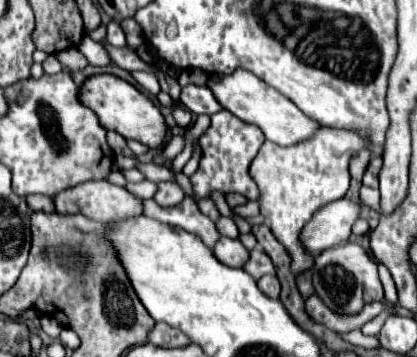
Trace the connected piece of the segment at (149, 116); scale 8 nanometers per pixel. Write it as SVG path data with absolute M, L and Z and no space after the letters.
M94 75L88 77L80 89L80 101L96 111L100 123L108 131L120 133L124 139L134 139L144 143L148 149L160 149L164 145L164 137L168 133L168 125L160 109L134 85L116 77L116 75Z

